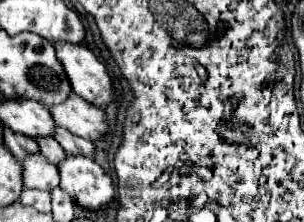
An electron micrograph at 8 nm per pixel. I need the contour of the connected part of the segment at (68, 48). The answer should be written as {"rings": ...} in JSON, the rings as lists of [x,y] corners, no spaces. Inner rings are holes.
{"rings":[[[54,43],[54,49],[76,95],[98,107],[116,99],[106,67],[84,43]]]}

